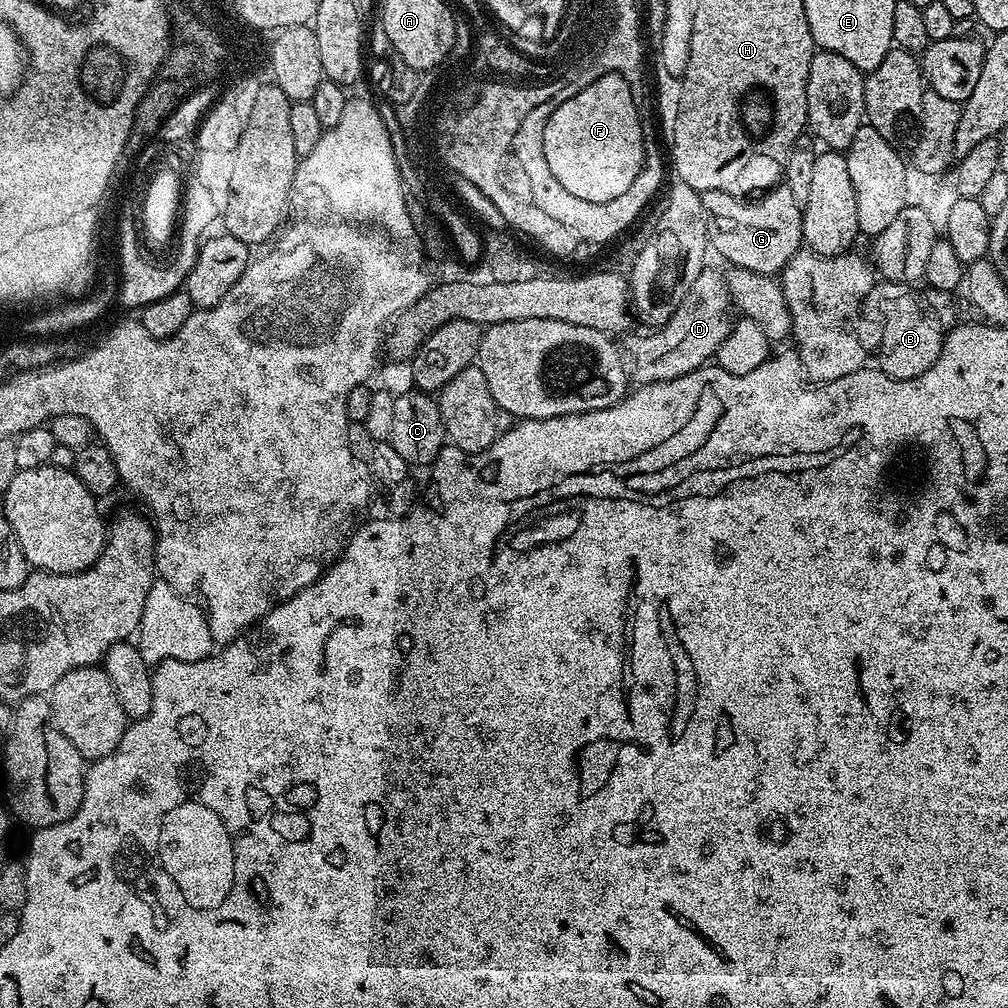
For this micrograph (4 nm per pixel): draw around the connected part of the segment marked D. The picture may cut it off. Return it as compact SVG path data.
M705 266L698 278L694 278L694 286L690 286L678 310L674 310L665 324L655 330L645 331L648 332L645 336L629 335L629 340L623 341L622 351L631 379L637 385L666 382L705 367L732 330L734 320L728 317L728 311L733 311L733 308L725 273L712 266Z

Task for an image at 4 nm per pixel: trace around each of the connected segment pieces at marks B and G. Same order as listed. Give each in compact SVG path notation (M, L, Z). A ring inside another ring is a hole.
M877 282L866 294L859 325L860 340L869 353L880 359L879 371L895 380L918 378L938 358L944 345L945 329L941 321L929 311L925 301L912 293L907 284Z
M777 186L759 198L741 198L722 190L706 190L700 193L700 201L708 219L711 251L729 260L727 263L731 267L775 277L784 271L786 262L790 262L802 247L802 205L787 186Z

